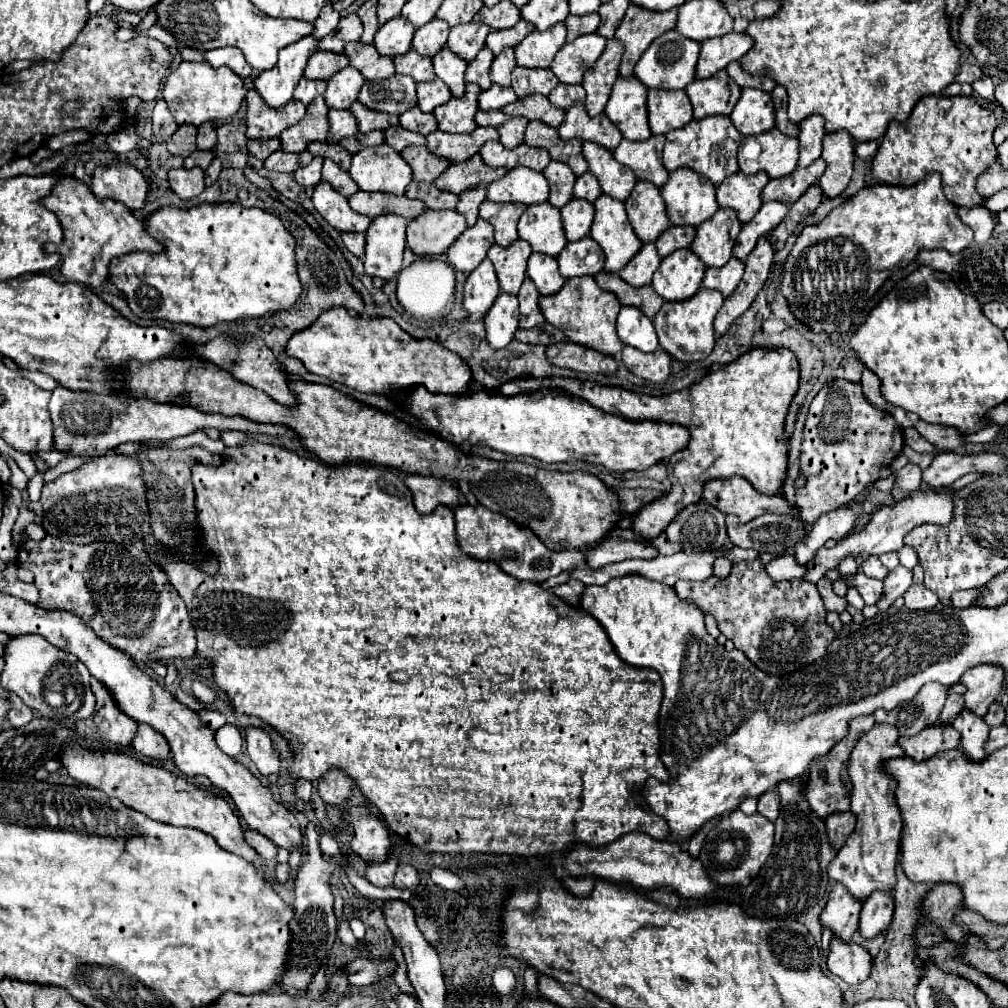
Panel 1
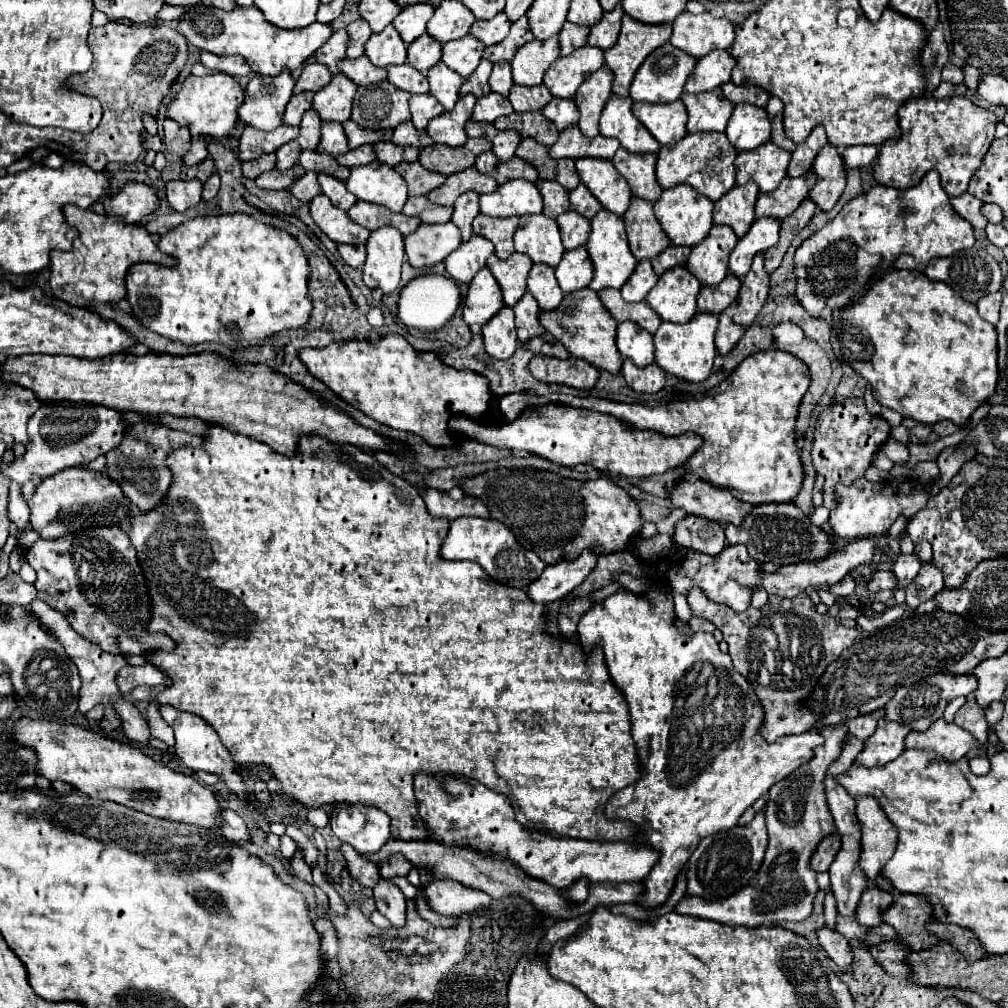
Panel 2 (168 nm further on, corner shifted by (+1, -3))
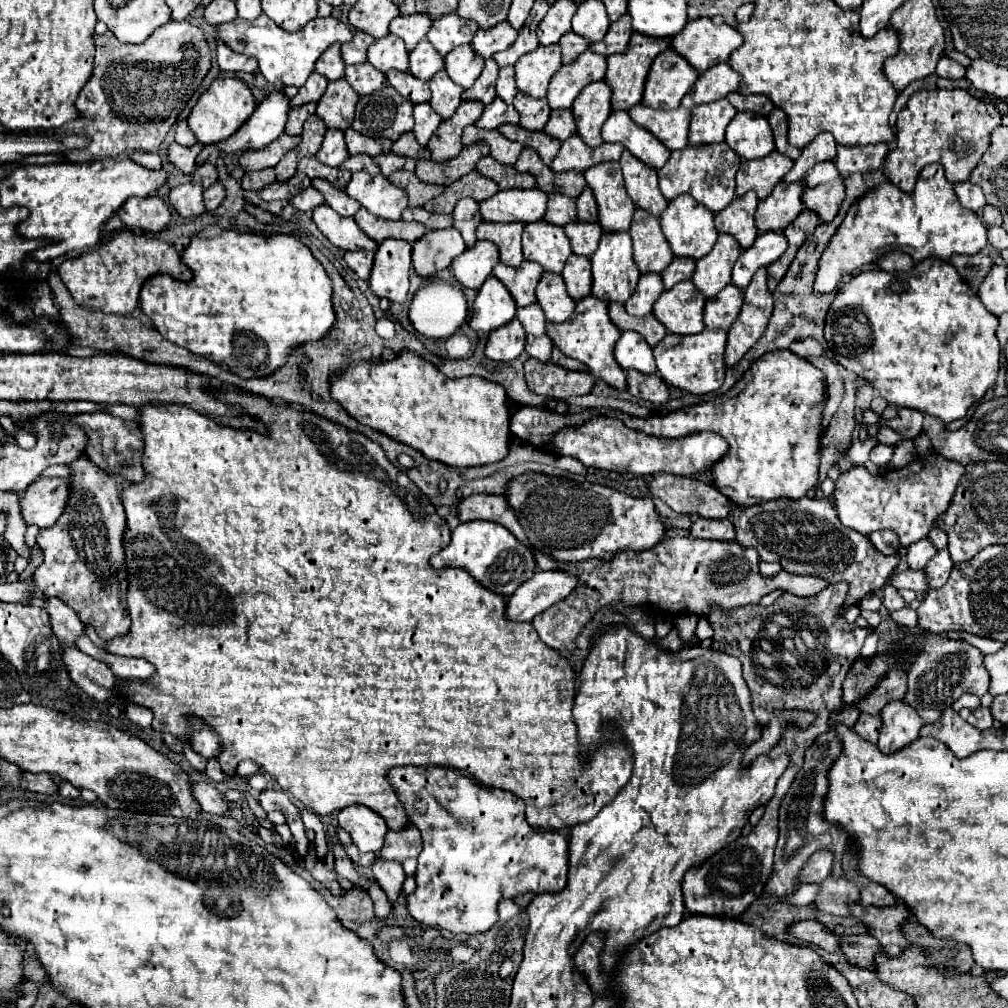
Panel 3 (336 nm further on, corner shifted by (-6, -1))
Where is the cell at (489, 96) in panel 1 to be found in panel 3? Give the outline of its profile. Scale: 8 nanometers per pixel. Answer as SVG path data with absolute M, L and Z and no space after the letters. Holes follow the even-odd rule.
M495 98L489 106L485 106L483 116L477 120L479 128L485 130L493 130L501 124L517 124L519 122L519 114L511 104L501 102L501 98Z

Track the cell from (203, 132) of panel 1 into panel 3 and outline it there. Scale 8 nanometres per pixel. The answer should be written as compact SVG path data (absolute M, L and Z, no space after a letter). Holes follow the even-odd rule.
M173 142L173 144L169 144L169 148L167 148L167 156L169 156L169 162L171 162L177 170L181 170L183 174L191 174L191 172L195 170L195 158L197 158L197 154L199 154L201 150L203 150L201 144L195 144L195 146L185 148L185 146Z

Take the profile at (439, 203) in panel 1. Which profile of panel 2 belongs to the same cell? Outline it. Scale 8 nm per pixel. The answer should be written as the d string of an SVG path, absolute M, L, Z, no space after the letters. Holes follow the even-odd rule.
M412 196L406 200L402 212L406 216L418 216L426 224L440 224L452 218L452 206L438 206L432 204L426 196Z

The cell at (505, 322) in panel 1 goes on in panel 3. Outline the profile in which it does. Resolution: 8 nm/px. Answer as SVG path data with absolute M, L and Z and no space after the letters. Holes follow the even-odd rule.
M513 320L509 326L501 326L489 334L485 356L495 362L511 362L515 360L525 346L525 330L523 326Z

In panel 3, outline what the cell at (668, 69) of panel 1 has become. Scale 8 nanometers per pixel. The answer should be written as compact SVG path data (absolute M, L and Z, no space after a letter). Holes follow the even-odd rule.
M667 48L653 60L645 82L643 104L659 110L677 108L681 98L693 88L697 76L699 74L689 64L685 64L681 56Z

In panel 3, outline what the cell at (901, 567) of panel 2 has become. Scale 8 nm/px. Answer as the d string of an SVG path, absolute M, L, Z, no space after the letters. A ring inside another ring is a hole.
M927 538L911 544L911 546L909 546L909 554L907 554L907 564L909 564L909 568L911 568L911 570L921 570L921 568L925 568L925 564L935 556L935 552L937 552L937 548L935 548Z

